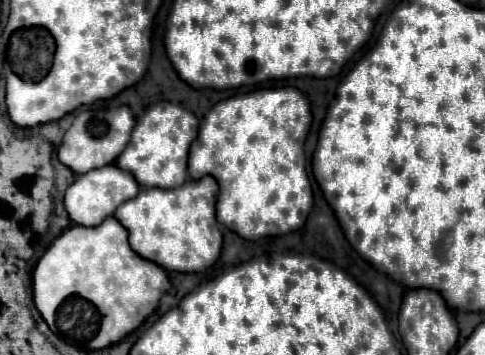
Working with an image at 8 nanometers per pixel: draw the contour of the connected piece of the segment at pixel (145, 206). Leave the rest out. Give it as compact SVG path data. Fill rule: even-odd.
M211 176L187 180L183 186L171 190L145 188L119 206L113 216L129 232L129 246L141 258L155 262L167 272L203 272L215 264L223 244L223 234L215 220L217 190L219 186Z

